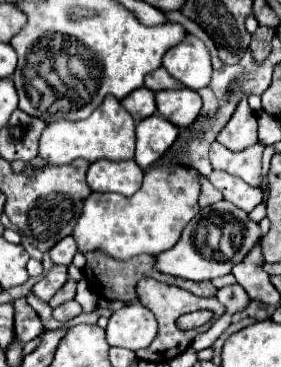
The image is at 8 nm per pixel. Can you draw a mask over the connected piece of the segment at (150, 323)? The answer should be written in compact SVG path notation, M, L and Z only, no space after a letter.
M140 302L128 304L112 314L106 328L106 340L110 346L120 346L128 350L146 348L158 332L158 322L154 314Z

